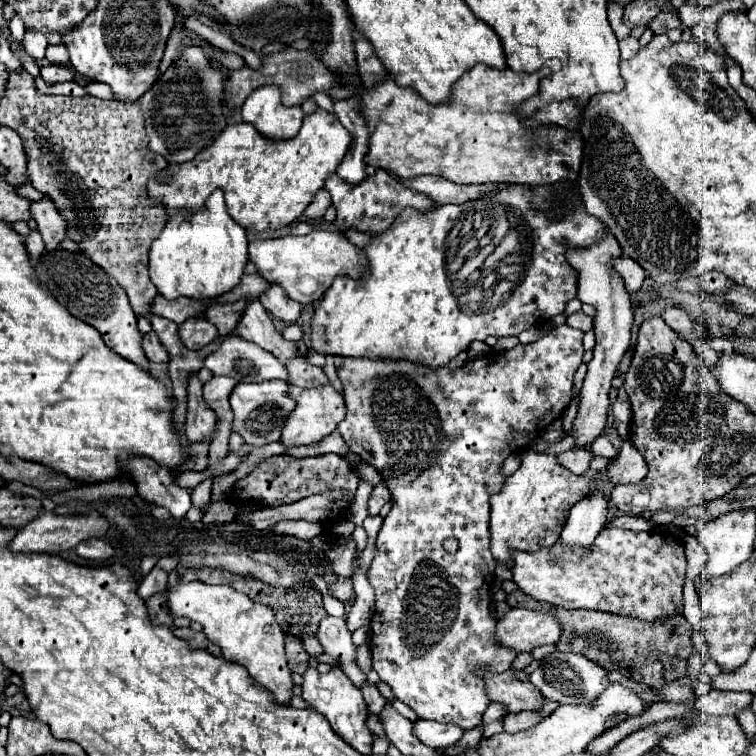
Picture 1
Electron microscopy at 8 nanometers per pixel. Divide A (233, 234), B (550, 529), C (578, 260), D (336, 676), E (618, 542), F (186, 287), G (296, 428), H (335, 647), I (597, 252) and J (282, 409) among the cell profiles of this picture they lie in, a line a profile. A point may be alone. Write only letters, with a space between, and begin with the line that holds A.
A F
B
C I
D
E
G
H
J

